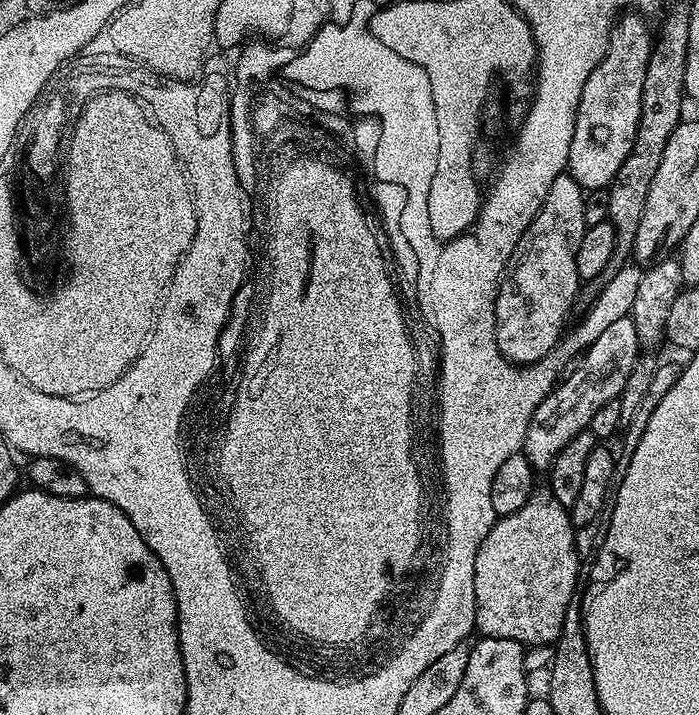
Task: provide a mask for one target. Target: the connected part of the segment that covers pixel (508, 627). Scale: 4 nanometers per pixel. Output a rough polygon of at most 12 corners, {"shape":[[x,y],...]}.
{"shape":[[547,488],[474,564],[475,631],[555,643],[578,584]]}

